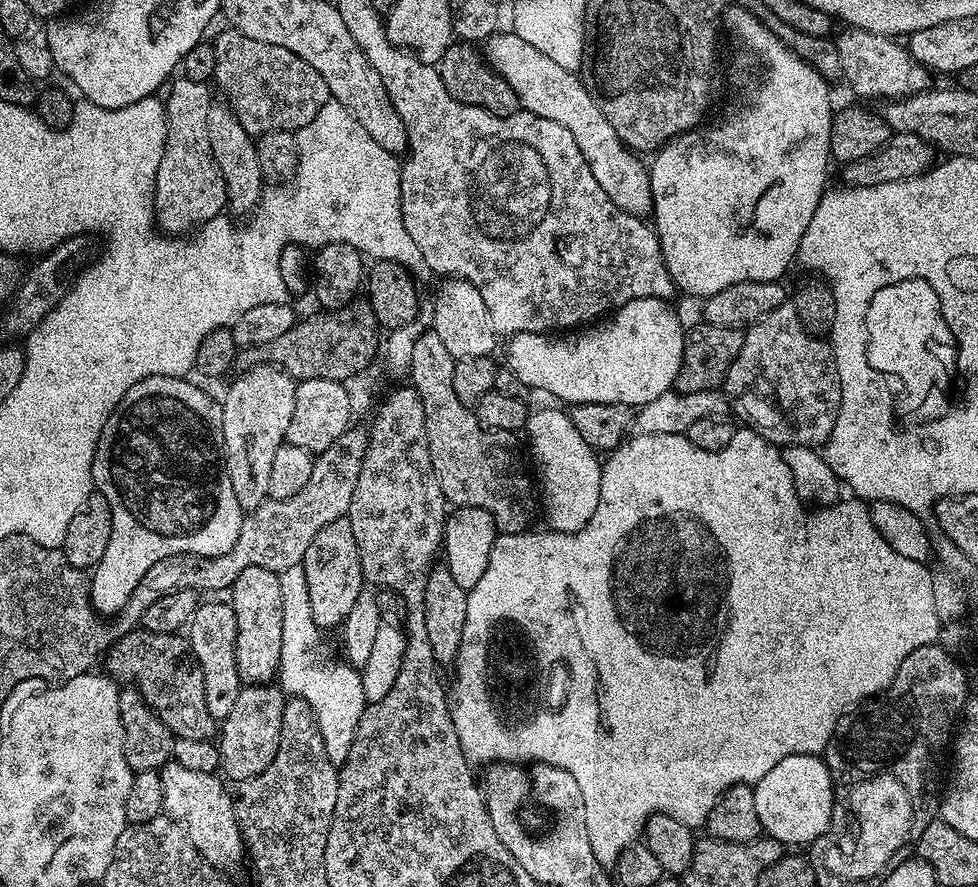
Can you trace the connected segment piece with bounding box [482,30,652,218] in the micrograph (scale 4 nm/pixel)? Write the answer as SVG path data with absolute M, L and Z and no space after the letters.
M498 30L483 41L482 55L489 66L514 90L514 94L518 94L523 111L533 112L538 118L550 118L550 122L558 122L558 126L566 126L566 130L570 130L574 142L578 142L578 150L582 150L586 162L590 166L590 174L594 174L598 186L602 186L602 190L606 190L606 194L612 199L614 206L626 210L632 216L641 218L647 217L651 213L652 191L645 161L643 164L640 161L643 159L618 138L614 126L610 126L610 122L606 122L606 114L602 114L602 110L598 110L598 102L594 102L594 98L584 86L583 79L577 73L558 66L558 62L546 58L546 54L542 54L542 50L530 46L530 42L518 38L518 34L511 30L505 30L505 32Z

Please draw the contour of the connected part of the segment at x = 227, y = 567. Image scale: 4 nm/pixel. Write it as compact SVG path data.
M356 427L347 428L335 442L330 442L330 446L326 446L326 450L322 450L313 459L310 482L306 482L306 486L302 486L302 490L294 494L294 498L285 500L269 498L262 506L245 515L242 530L238 534L238 542L234 542L234 550L230 550L225 556L217 556L207 561L208 576L216 580L218 587L224 590L231 589L238 574L242 574L242 570L250 570L250 566L262 566L266 570L279 574L288 567L303 565L306 550L310 542L314 542L314 534L318 534L322 526L330 526L330 522L348 515L350 498L354 498L354 486L358 486L358 474L362 470L362 462L368 449L368 432Z

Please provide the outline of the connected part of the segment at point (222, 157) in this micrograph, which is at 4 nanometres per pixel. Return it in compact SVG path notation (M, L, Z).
M214 102L206 114L206 138L210 142L214 162L226 182L227 207L233 208L236 212L251 213L259 204L260 193L266 187L266 177L260 169L254 137L246 130L242 130L242 122L238 122L238 118L227 103Z

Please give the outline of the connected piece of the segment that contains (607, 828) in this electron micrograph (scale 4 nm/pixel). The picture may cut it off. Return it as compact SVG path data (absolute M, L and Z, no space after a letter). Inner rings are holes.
M684 434L655 435L633 435L631 437L632 444L631 440L625 443L622 450L615 453L616 460L610 461L609 464L607 461L606 474L601 475L600 478L600 511L592 519L592 523L584 527L583 532L566 533L551 530L536 532L537 530L529 530L522 534L510 534L497 539L496 548L490 554L488 572L482 574L482 582L478 582L478 586L470 589L470 595L466 602L464 644L460 647L454 665L456 696L454 692L454 699L451 701L450 707L452 721L458 730L458 742L464 748L464 755L469 757L471 763L476 766L479 764L491 766L497 762L524 766L532 761L541 764L559 764L567 772L573 773L586 802L586 830L592 836L594 858L598 858L602 862L616 861L623 854L625 847L633 843L634 838L641 835L650 814L671 814L674 819L685 822L703 821L718 797L730 786L734 786L737 782L761 780L766 773L774 770L774 766L778 762L782 762L784 756L817 755L818 750L823 749L828 739L832 737L834 725L839 722L845 712L857 707L858 702L863 702L869 696L881 691L882 686L889 683L890 678L895 676L896 669L902 666L902 662L915 648L935 644L941 639L939 636L942 621L938 618L938 610L934 606L934 594L938 588L937 585L932 585L932 576L928 573L929 565L914 562L914 558L905 558L902 554L898 554L898 550L894 550L890 546L890 542L882 540L871 515L866 514L865 509L863 512L862 509L856 508L857 501L855 499L841 499L838 506L818 508L812 514L816 516L808 516L809 509L801 505L798 494L792 491L790 470L784 468L783 451L770 450L769 445L762 442L760 437L755 434L749 434L749 436L738 434L734 438L730 438L728 447L723 452L698 452L693 444L688 443L688 437ZM500 616L512 616L512 620L520 620L520 624L524 624L524 628L528 628L528 632L532 632L532 640L537 640L537 642L516 646L510 638L506 638L500 644L496 644L492 650L484 652L484 644L488 644L488 628L492 628L492 620L500 620ZM584 760L592 760L592 772Z

